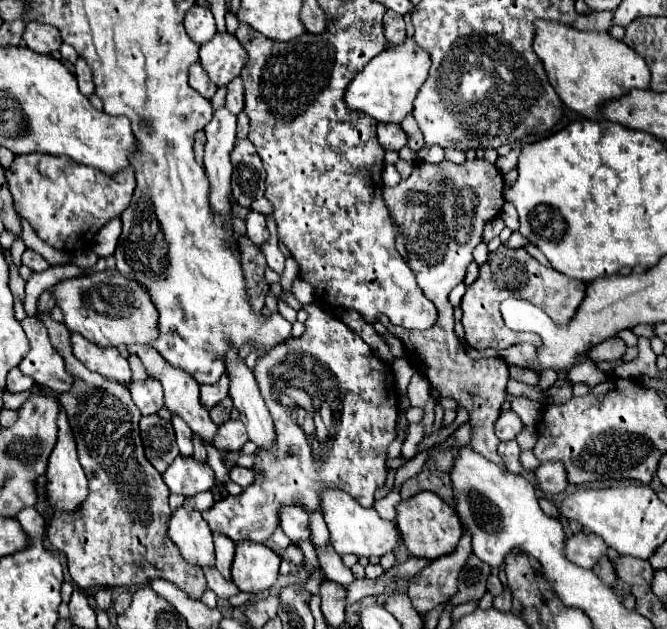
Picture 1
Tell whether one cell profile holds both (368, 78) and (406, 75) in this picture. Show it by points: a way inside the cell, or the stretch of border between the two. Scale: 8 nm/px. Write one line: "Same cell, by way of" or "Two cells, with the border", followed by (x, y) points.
Same cell, by way of (387, 79)

